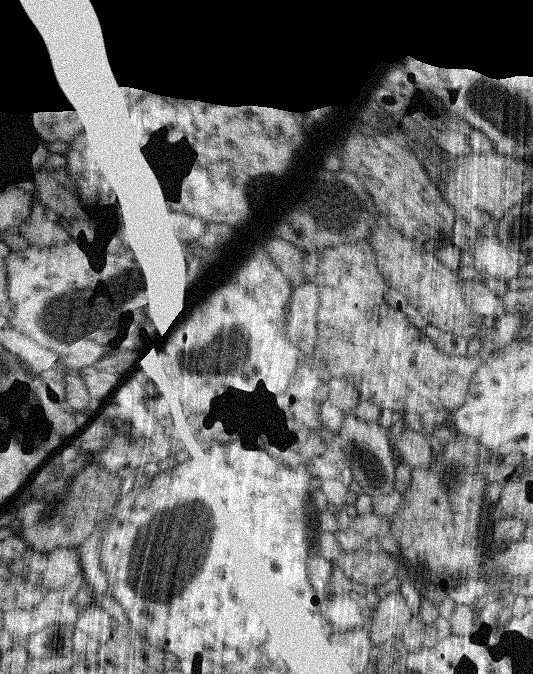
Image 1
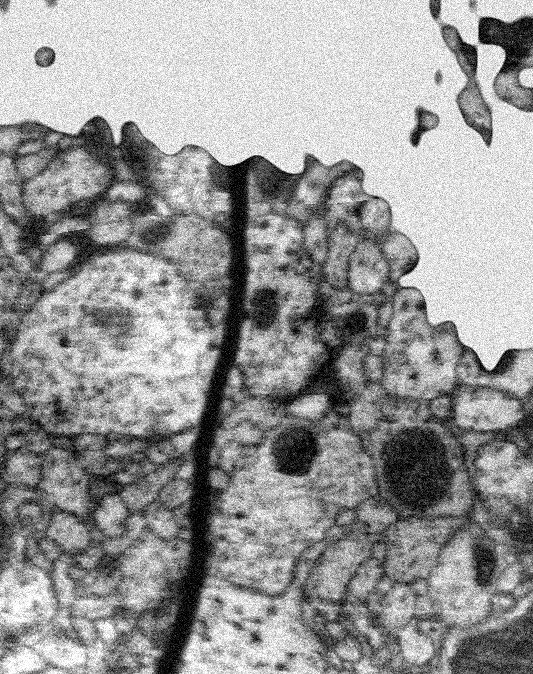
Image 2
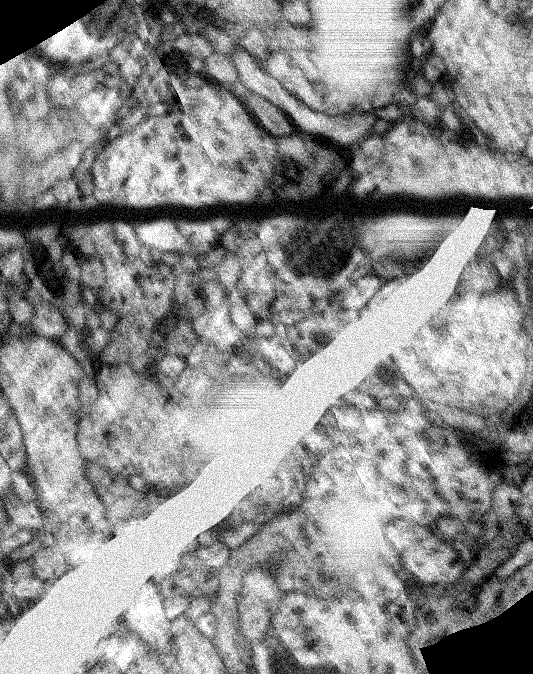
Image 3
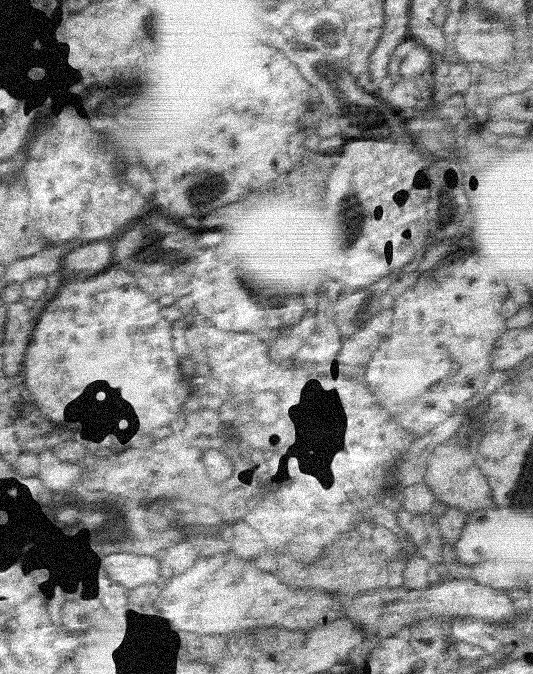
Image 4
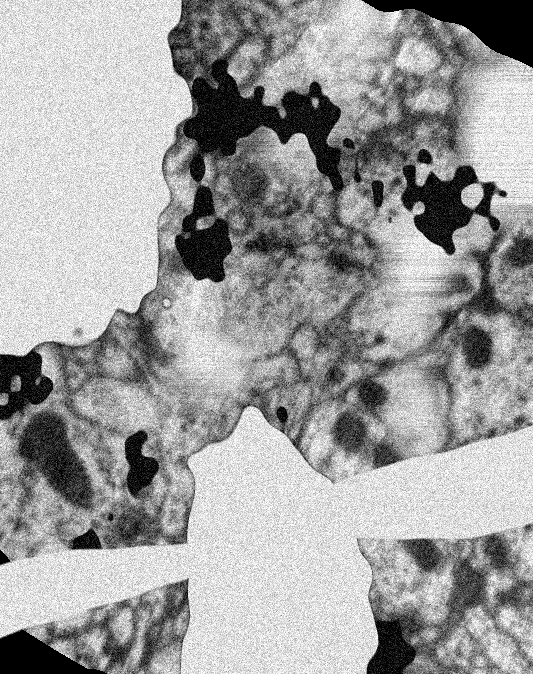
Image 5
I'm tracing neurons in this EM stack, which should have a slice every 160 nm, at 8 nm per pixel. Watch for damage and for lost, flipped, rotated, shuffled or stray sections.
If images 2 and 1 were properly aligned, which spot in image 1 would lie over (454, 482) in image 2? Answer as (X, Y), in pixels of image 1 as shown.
(355, 174)

